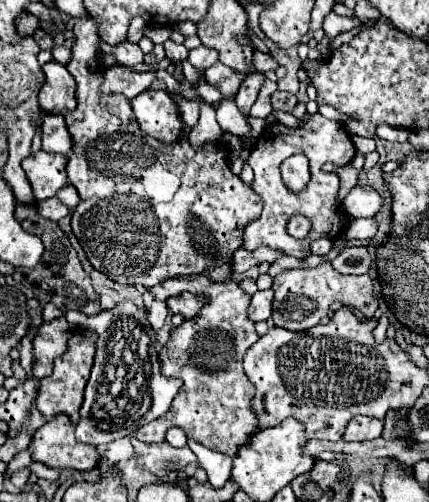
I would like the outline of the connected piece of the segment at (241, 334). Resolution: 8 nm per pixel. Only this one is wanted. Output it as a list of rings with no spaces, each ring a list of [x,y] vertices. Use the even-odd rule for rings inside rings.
[[[202,275],[170,279],[168,283],[162,283],[154,289],[148,289],[148,291],[156,299],[168,299],[170,295],[192,291],[194,295],[208,297],[208,307],[202,307],[198,317],[190,319],[190,325],[180,325],[178,329],[174,329],[170,333],[168,343],[162,347],[162,351],[160,351],[162,375],[182,379],[182,389],[174,397],[170,409],[158,421],[152,421],[150,425],[144,425],[142,429],[138,429],[136,439],[142,443],[160,443],[160,441],[164,441],[166,429],[172,425],[178,425],[186,431],[188,439],[194,439],[212,451],[220,451],[220,453],[234,457],[238,453],[238,449],[248,441],[248,437],[258,431],[256,417],[250,409],[250,399],[254,397],[254,385],[250,383],[250,379],[246,377],[246,373],[242,369],[244,353],[248,351],[248,347],[252,347],[260,339],[260,335],[256,333],[256,327],[254,327],[256,323],[250,321],[250,317],[248,317],[248,307],[250,307],[252,297],[246,291],[242,291],[236,281],[212,283],[208,277],[202,277]]]

